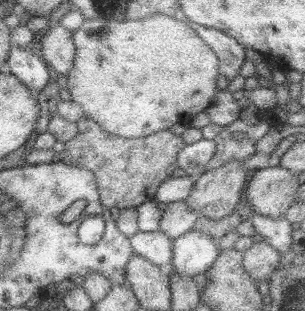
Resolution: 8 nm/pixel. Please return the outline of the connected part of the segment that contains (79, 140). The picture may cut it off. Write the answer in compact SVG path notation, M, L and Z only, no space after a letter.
M84 117L78 119L75 125L77 126L76 134L64 143L64 149L58 153L58 158L64 164L89 170L93 174L99 203L107 209L112 206L118 209L135 208L143 202L152 201L158 185L172 177L172 171L177 168L175 156L185 145L184 141L170 129L159 130L142 138L126 139L104 132L93 120Z

